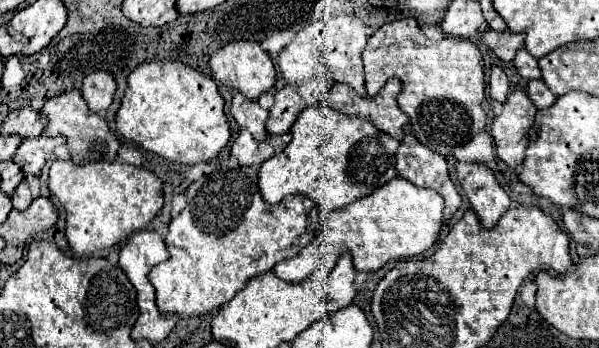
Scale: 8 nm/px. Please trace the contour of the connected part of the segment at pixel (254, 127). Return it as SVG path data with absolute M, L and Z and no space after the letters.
M235 92L233 102L231 102L231 114L241 128L247 128L253 134L257 142L263 142L267 138L265 122L269 118L269 112L261 108L257 100L249 100L243 94Z

